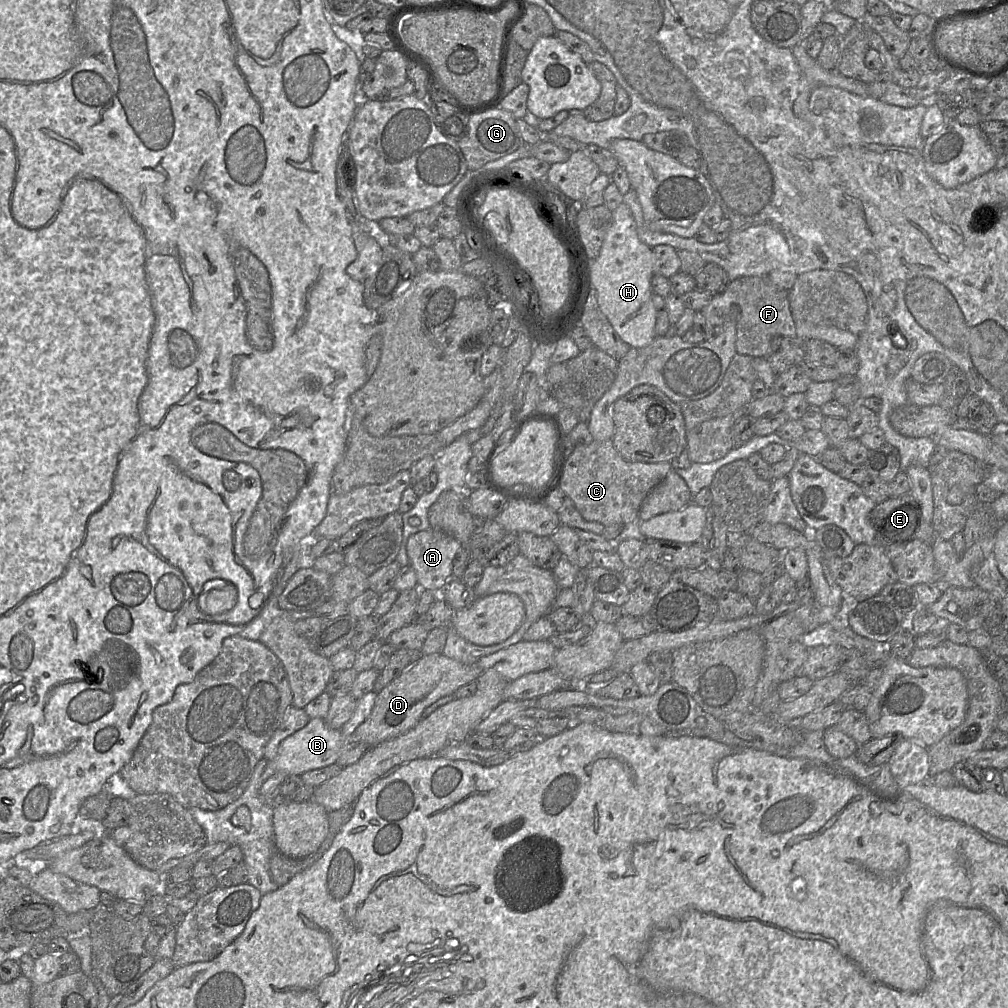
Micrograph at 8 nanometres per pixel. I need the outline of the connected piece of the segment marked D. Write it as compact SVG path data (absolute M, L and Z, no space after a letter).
M443 653L423 655L377 694L370 716L347 741L362 742L371 748L405 734L418 724L427 707L444 696L454 694L460 687L477 681L482 672L477 664L467 665Z

